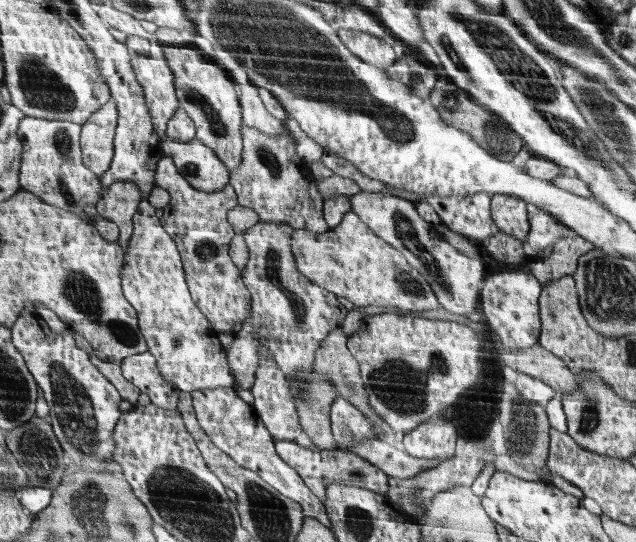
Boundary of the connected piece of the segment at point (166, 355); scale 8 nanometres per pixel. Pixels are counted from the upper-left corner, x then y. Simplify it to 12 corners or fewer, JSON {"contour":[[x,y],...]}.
{"contour":[[144,199],[123,291],[181,392],[237,387],[178,242]]}

